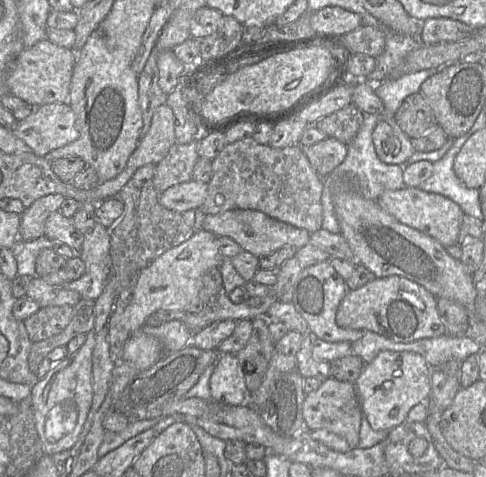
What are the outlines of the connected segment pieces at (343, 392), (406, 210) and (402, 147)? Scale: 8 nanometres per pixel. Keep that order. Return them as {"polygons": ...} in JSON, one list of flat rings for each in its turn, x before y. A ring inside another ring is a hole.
{"polygons":[[[331,376,324,379,318,389,305,395,302,415,307,430,326,429,344,438,350,448,358,447,362,410,355,383]],[[405,186,399,190,383,192,376,201,397,221,430,236,445,248,458,244,460,226,465,213,451,199,441,194,426,192,420,187]],[[380,120,372,133,377,157,386,164,405,165,414,154,412,139,409,138,394,120]]]}

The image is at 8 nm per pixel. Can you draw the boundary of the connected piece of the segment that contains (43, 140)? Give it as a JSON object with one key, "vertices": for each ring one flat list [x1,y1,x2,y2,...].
{"vertices":[[69,103,40,106,27,118,17,121,12,132,40,157,79,138,75,113]]}

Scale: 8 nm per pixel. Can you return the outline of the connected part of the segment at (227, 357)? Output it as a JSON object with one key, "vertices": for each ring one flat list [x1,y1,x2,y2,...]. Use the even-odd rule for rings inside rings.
{"vertices":[[220,354,209,380,212,401,223,405,244,405,248,391,234,354]]}

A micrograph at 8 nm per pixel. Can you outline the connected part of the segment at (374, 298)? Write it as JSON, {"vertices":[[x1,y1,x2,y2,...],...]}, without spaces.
{"vertices":[[374,277,364,286,347,291,337,309,336,324,347,329,372,331,398,343,435,338,446,334,436,301,431,292,405,277]]}

